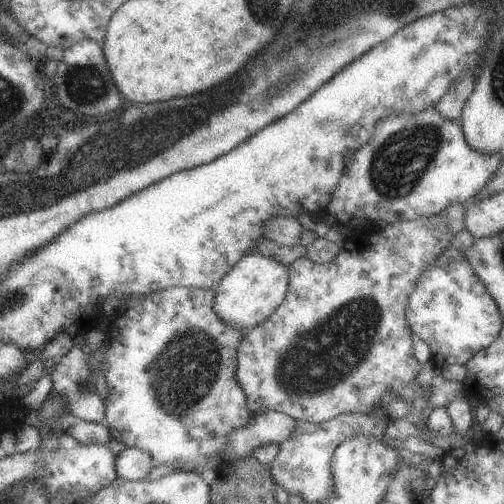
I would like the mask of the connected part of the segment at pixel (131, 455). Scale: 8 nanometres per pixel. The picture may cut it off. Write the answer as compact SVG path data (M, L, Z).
M136 447L122 449L116 457L115 469L118 477L127 481L144 479L152 466L150 455Z

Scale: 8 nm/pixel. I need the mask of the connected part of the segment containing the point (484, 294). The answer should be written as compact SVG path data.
M448 253L425 267L408 297L405 317L413 336L428 343L432 353L431 361L440 369L450 364L465 365L478 351L490 346L503 329L503 316L499 306L463 254Z

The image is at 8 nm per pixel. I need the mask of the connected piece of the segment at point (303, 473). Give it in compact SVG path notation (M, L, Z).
M346 413L320 424L297 421L294 432L279 444L277 457L270 464L273 481L290 495L299 494L306 503L326 499L335 488L331 467L335 448L346 439L358 435L373 437L386 435L386 429L390 424L383 418L384 416L366 413Z

